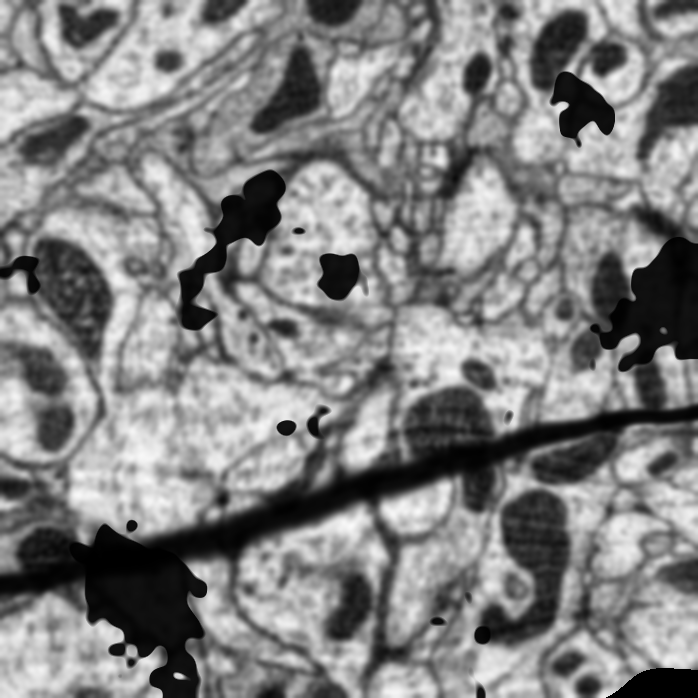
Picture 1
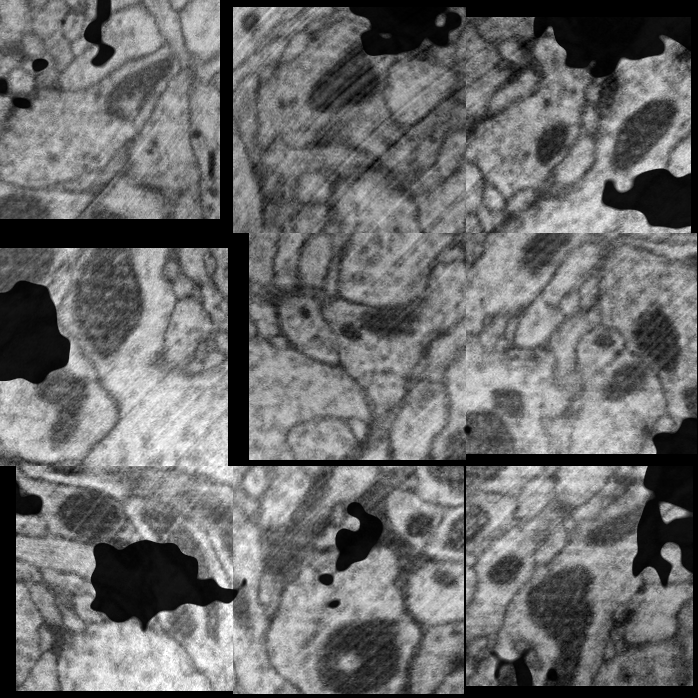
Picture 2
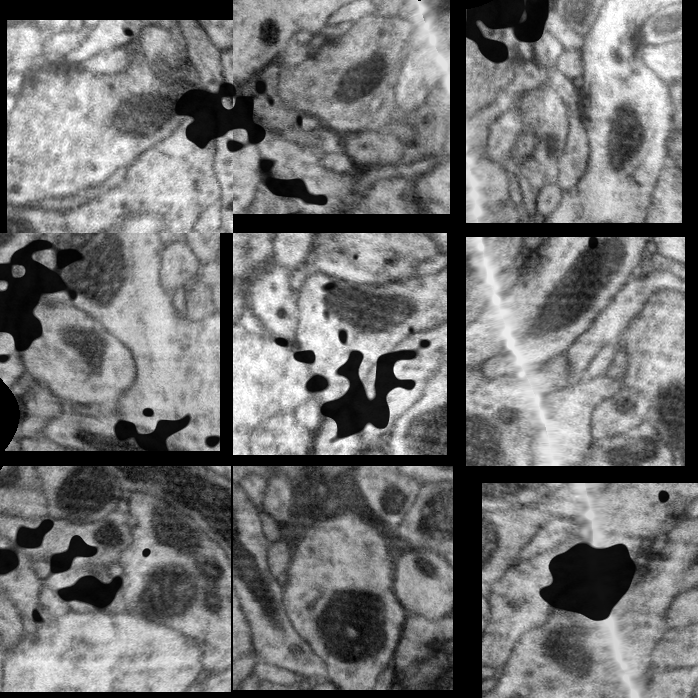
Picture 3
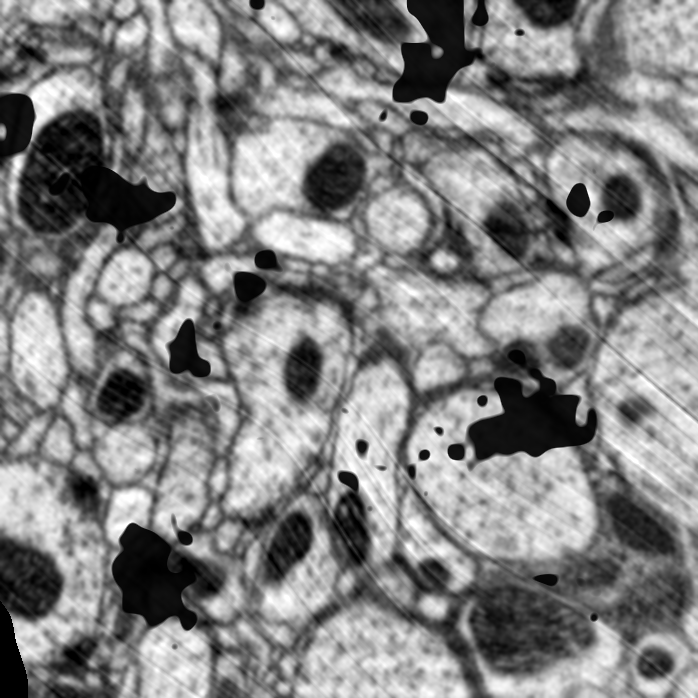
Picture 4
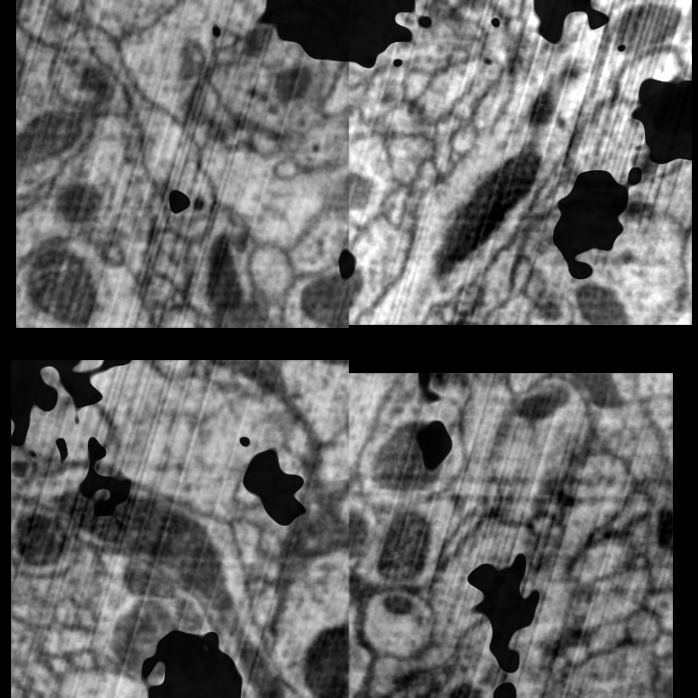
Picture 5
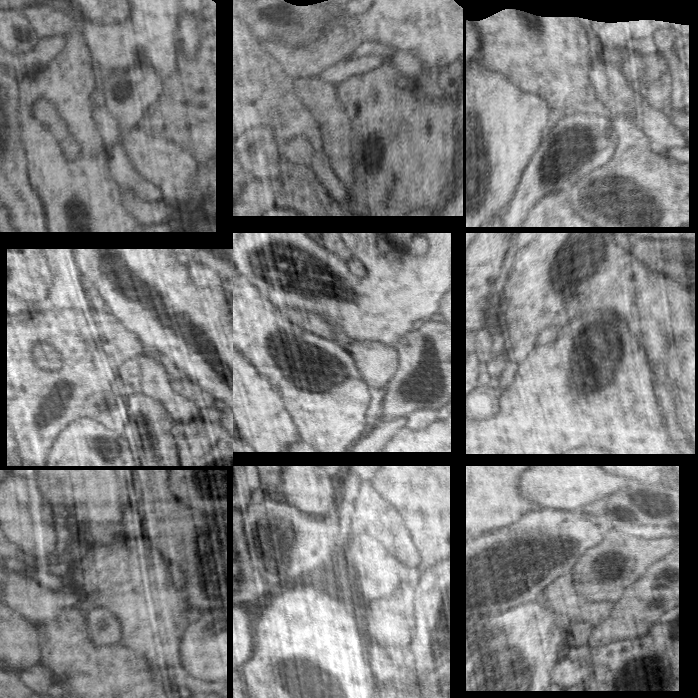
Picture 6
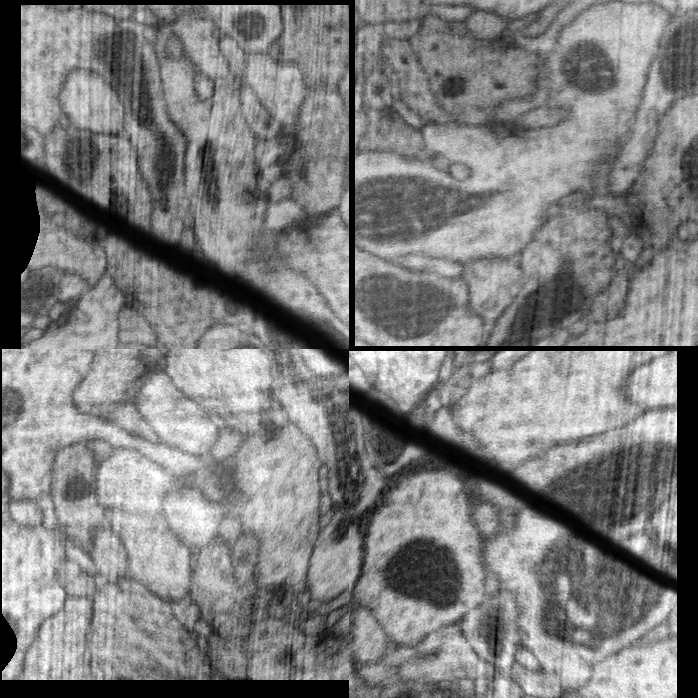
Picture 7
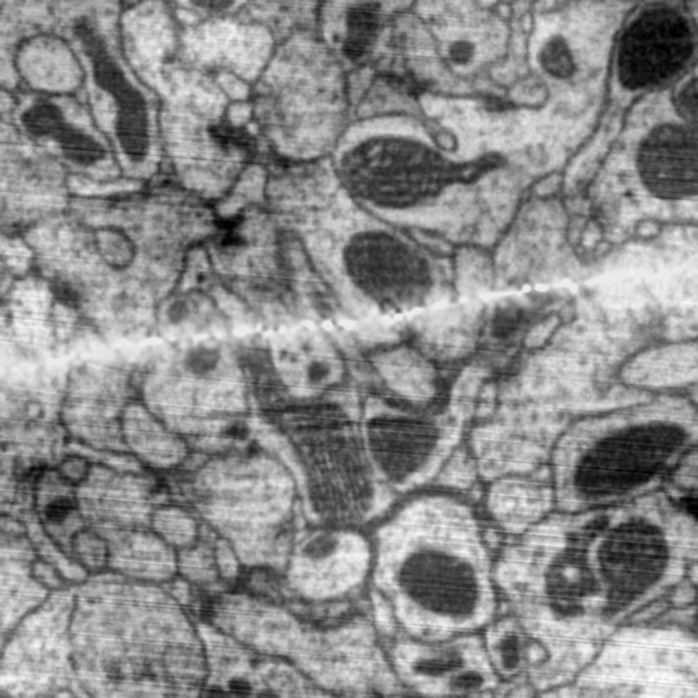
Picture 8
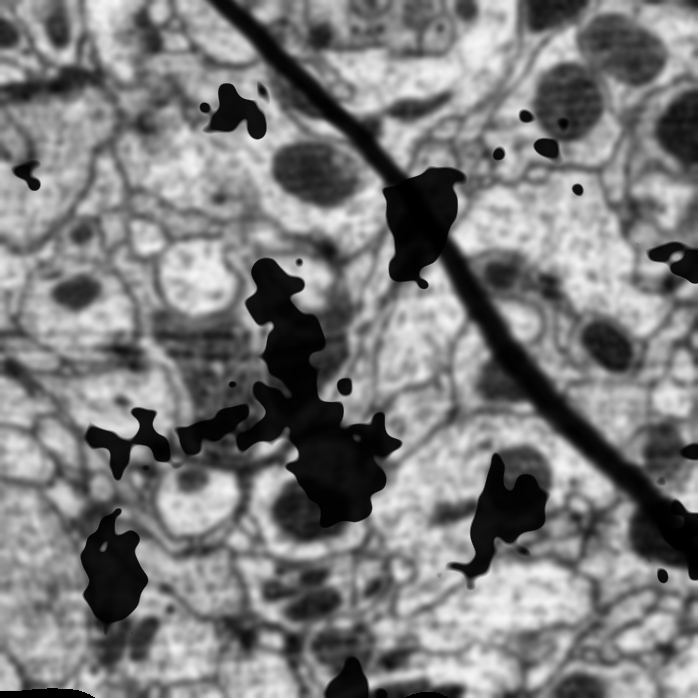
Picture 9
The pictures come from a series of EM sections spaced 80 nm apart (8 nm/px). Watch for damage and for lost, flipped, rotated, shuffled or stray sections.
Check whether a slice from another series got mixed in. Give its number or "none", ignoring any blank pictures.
4

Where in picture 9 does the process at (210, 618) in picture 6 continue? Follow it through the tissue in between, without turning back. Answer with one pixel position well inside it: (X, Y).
(197, 499)

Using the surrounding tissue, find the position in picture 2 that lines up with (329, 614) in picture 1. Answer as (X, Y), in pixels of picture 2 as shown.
(354, 671)

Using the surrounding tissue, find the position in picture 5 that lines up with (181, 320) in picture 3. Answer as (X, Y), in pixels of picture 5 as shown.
(158, 378)

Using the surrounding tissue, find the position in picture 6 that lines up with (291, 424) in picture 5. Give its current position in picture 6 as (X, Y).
(361, 447)

